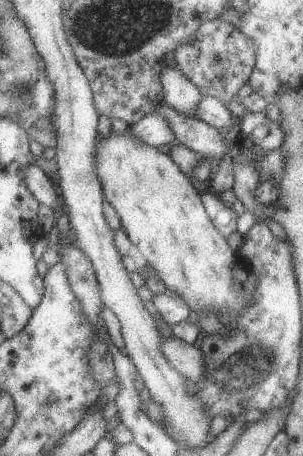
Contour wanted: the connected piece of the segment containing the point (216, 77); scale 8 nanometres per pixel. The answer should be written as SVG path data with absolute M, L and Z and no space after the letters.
M221 19L209 20L199 26L195 42L183 42L175 50L175 60L183 74L197 86L204 97L218 98L221 102L233 101L233 96L249 82L255 68L257 48L249 36L234 25Z

